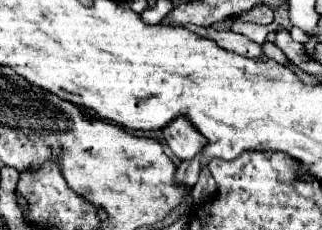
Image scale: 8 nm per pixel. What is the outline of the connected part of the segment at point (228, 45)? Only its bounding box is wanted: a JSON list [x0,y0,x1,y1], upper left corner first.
[185,25,263,59]

